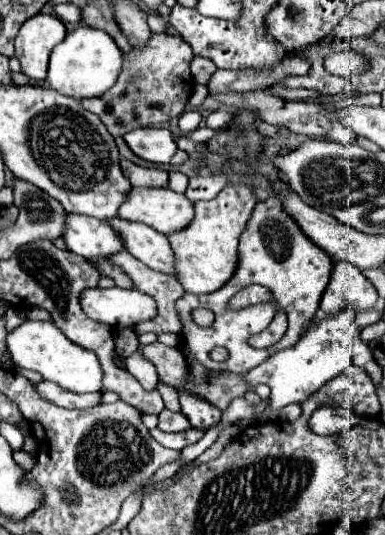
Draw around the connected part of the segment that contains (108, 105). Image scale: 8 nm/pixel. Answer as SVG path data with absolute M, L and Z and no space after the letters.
M153 35L145 47L133 47L129 53L123 53L123 57L123 69L117 83L101 97L79 101L83 109L95 113L103 121L113 137L125 135L137 127L165 123L185 111L195 83L189 71L193 51L181 37Z

